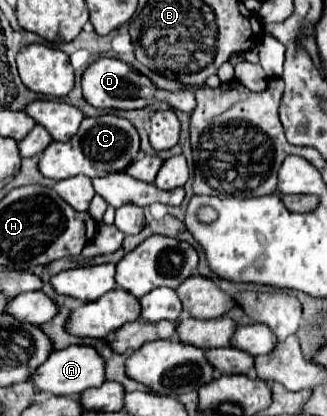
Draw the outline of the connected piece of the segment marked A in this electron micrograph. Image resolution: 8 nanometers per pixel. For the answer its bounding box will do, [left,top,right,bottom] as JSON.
[31,346,105,396]

